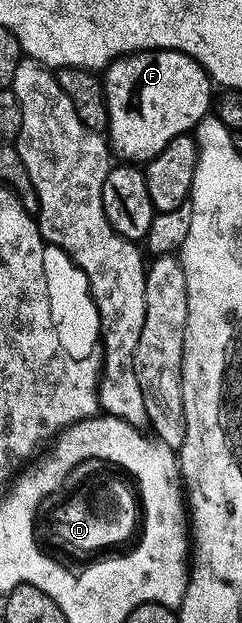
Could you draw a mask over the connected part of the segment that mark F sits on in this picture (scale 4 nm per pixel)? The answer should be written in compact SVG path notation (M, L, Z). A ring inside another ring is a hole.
M135 51L132 55L121 56L105 68L104 86L110 122L108 146L115 156L123 155L126 158L123 160L134 165L145 164L156 157L156 153L160 153L160 149L164 149L172 137L193 132L212 107L210 76L201 63L179 51Z

